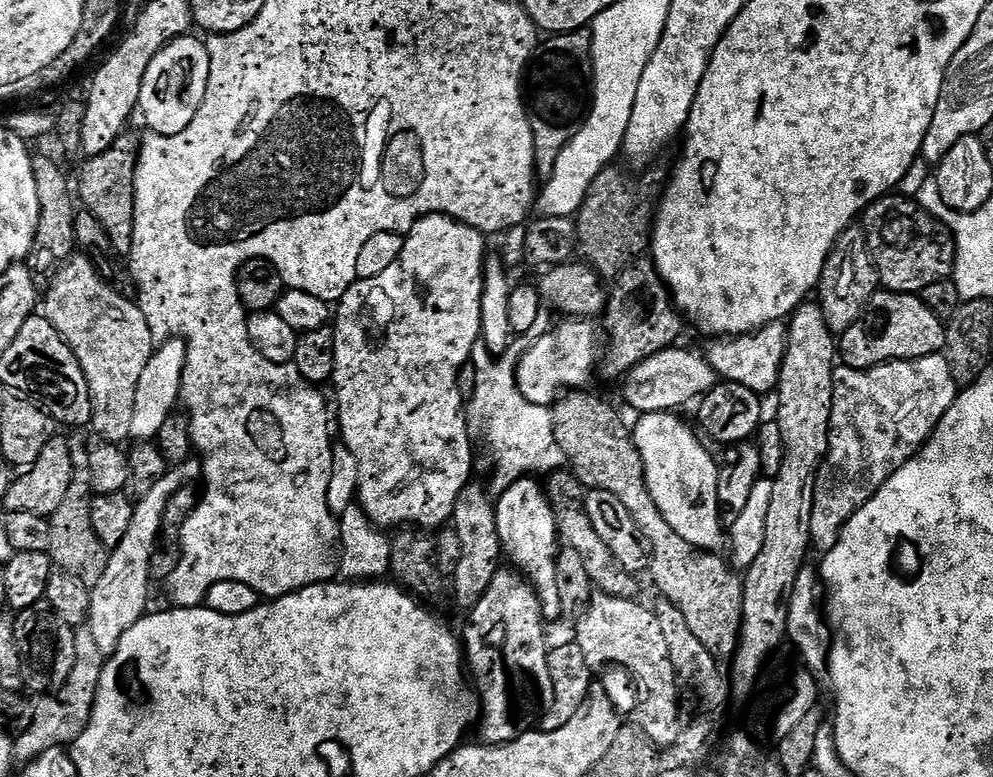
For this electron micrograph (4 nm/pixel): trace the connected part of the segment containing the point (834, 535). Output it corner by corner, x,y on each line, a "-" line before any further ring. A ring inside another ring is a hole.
943,354
934,356
923,356
917,360
895,360
889,364
879,364
873,368
849,368
847,366
837,366
834,370
834,390
832,391
832,413
830,414
830,434
828,435
828,458
820,468
820,473
816,479
816,489
814,490
814,510
810,514
810,538
812,539
812,548
817,553
823,554
834,550
838,542
841,530
846,526
846,522
863,506
870,502
872,497
881,486
888,481
898,469
910,458
914,458
916,453
924,447
927,440
932,437
932,431
938,426
938,422
950,410
950,406
956,400
958,395
958,385
954,374
948,365
948,357

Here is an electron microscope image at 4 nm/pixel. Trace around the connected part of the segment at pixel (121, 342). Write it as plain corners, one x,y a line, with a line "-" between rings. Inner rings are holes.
73,255
50,281
48,297
42,300
42,315
62,334
70,350
74,350
78,366
86,374
92,399
91,431
96,431
93,433
99,439
123,445
130,437
134,398
142,370
153,354
154,341
139,303
127,300
108,284
111,283
96,273
87,256

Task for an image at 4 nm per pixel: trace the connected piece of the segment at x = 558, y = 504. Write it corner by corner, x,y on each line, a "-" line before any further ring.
559,470
551,473
547,480
546,491
554,514
556,535
567,547
572,548
582,557
586,574
590,574
593,589
602,596
636,600
638,596
636,591
640,588
636,580
639,579
633,573
622,570
622,566
618,566
618,558
610,554
606,542
602,542
602,537
594,531
594,526
590,522
590,514
586,514
586,502
584,501
586,489
580,483
580,479
571,470

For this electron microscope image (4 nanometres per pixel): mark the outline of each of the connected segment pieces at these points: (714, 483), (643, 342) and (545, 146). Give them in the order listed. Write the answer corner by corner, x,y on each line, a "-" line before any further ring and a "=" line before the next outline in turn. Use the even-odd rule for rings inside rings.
675,411
646,412
637,420
640,421
632,428
632,439
640,451
650,498
662,510
662,518
674,526
674,534
686,538
696,548
719,549
719,544
726,540
726,524
718,502
720,470
699,444
693,426
=
636,258
617,276
608,292
602,321
608,335
608,349
603,349
598,368
614,380
623,377
638,362
658,354
662,350
679,345
680,335
686,329
686,321
672,303
672,295
658,274
656,265
648,258
=
580,28
576,32
561,32
547,37
545,42
537,43
535,52
524,68
524,76
520,80
520,92
524,96
524,107
528,113
530,130
534,134
534,158
536,159
537,177
546,178
554,174
554,165
558,163
562,150
578,134
588,117
594,77
592,75
592,34
588,28

